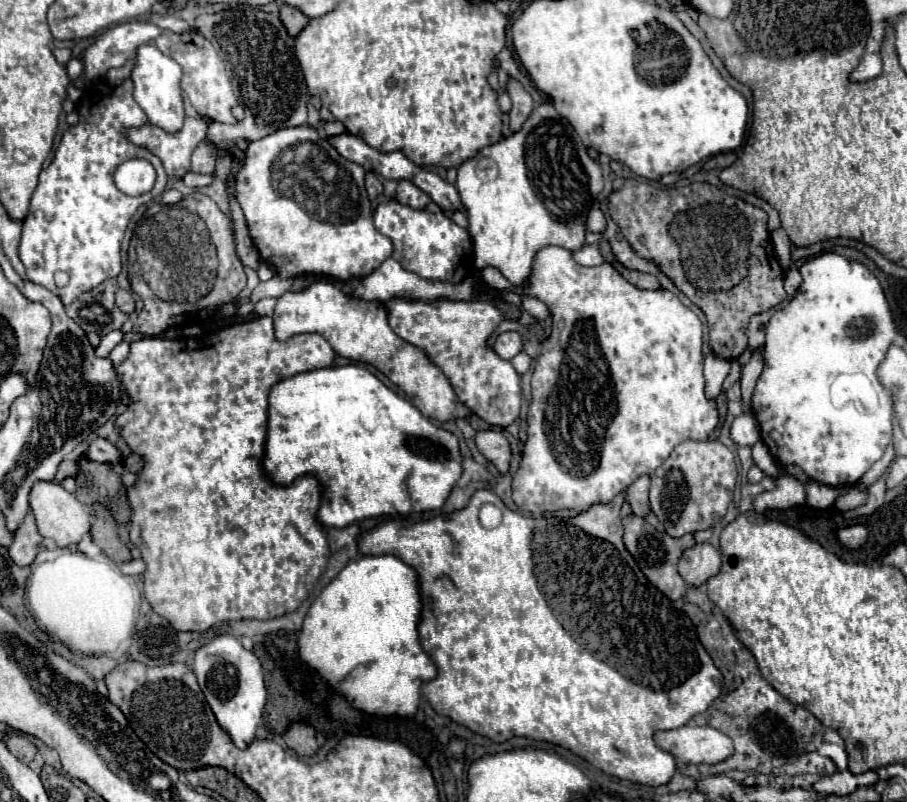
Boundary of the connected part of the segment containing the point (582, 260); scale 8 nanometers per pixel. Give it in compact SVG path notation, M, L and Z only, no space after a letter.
M584 245L584 247L582 247L580 251L576 251L572 257L574 257L574 261L580 263L580 265L602 265L602 263L606 261L596 245Z

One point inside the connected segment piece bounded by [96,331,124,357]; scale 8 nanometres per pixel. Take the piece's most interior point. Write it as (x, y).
(109, 341)

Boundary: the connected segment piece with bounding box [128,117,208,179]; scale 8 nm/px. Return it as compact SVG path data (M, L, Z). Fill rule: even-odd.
M184 119L184 127L176 135L164 133L160 127L146 123L140 129L130 129L128 139L134 145L146 147L154 155L158 155L164 163L168 177L184 177L190 171L192 151L204 141L204 133L208 123L204 119Z

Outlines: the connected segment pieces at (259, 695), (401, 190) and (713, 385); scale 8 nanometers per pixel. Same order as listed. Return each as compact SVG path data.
M222 633L196 651L194 673L218 723L230 733L234 745L244 749L254 739L256 727L262 723L266 703L264 675L258 657L244 649L234 635Z
M406 179L398 183L396 199L398 199L400 203L412 207L412 209L424 209L424 207L430 205L430 201L432 201L422 189L418 189L412 181L406 181Z
M712 351L706 353L704 361L704 377L706 377L706 395L708 399L716 399L722 391L722 381L730 373L730 361L714 355Z

